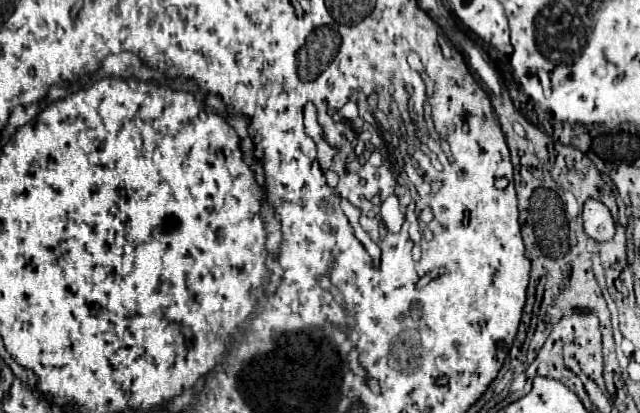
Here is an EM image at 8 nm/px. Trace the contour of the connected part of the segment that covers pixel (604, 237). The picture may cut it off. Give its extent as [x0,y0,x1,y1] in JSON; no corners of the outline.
[581,199,615,241]

